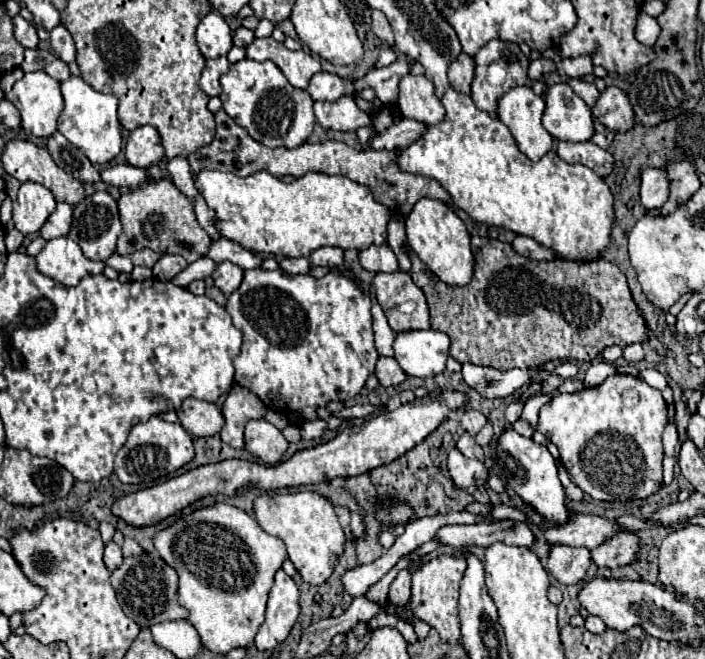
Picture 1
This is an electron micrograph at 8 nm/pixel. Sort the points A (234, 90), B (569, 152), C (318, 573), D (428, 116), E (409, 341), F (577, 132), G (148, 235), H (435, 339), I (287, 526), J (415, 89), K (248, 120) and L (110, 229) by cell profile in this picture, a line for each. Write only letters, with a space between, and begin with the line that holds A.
A K
B
C I
D J
E H
F
G
L

